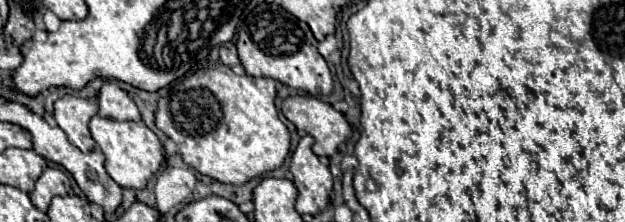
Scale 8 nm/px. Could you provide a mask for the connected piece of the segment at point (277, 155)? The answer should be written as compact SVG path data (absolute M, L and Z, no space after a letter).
M218 62L170 86L168 96L158 100L156 126L176 142L178 154L196 172L224 184L246 184L256 176L280 168L290 150L290 134L288 128L278 118L274 98L276 98L276 80L236 76L228 66Z

